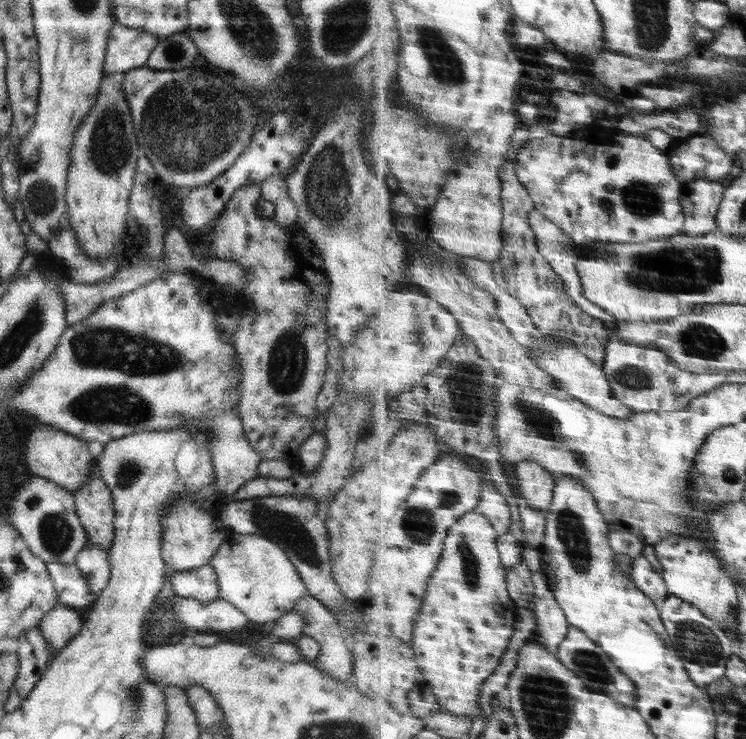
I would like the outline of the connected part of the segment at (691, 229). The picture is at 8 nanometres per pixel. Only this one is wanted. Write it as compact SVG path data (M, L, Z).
M712 180L684 184L682 205L685 206L686 224L684 234L702 236L718 230L718 212L726 196L726 186Z

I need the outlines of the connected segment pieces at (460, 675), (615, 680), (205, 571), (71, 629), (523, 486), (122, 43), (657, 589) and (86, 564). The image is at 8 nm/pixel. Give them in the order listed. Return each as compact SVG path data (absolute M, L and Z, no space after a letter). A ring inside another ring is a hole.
M478 512L463 516L450 530L446 548L437 572L430 580L428 594L424 598L422 620L418 618L418 634L414 634L414 650L421 667L424 686L429 686L438 702L448 711L462 719L475 721L484 715L486 706L480 701L483 689L509 652L510 644L517 632L520 606L510 595L509 569L502 561L498 549L497 528L490 517Z
M571 625L570 636L560 646L559 654L560 660L568 668L574 668L574 672L578 672L578 676L582 676L582 680L586 680L586 684L590 684L594 690L610 692L610 696L624 696L624 698L618 698L618 700L622 700L622 703L626 705L637 706L636 684L630 680L628 674L620 672L620 668L614 664L612 656L606 654L606 650L602 646L598 646L582 628L576 628L576 626ZM626 696L630 696L630 698L626 698Z
M204 565L186 571L174 571L168 574L168 582L174 595L193 598L200 601L214 601L218 596L218 582L212 565Z
M58 604L46 613L39 622L40 634L48 648L58 652L80 634L84 622L84 611L68 605Z
M520 461L517 466L520 479L520 491L526 497L526 501L536 511L542 511L546 515L552 511L554 497L557 490L557 480L554 473L542 465L540 461Z
M116 22L108 34L104 70L121 72L144 67L154 46L160 42L156 35Z
M641 554L634 562L632 570L634 582L654 600L666 600L671 595L668 583L649 558Z
M86 543L78 552L74 564L88 577L94 593L100 593L106 588L111 572L108 548L96 543Z

